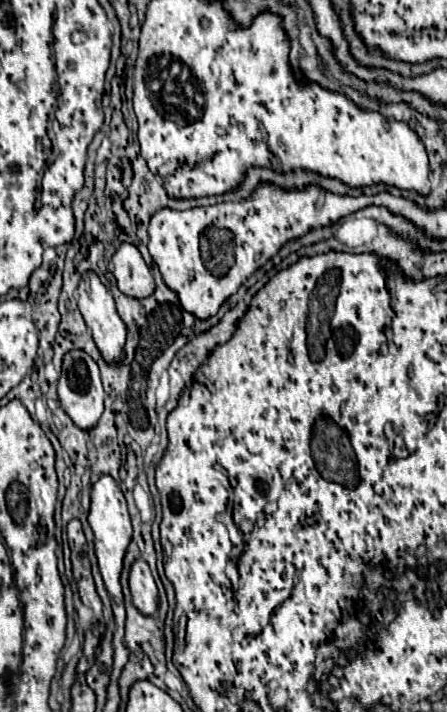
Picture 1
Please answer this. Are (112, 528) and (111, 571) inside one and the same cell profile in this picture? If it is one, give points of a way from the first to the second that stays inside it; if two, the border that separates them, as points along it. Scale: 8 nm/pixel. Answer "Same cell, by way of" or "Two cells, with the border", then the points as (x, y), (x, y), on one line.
Same cell, by way of (112, 550)

